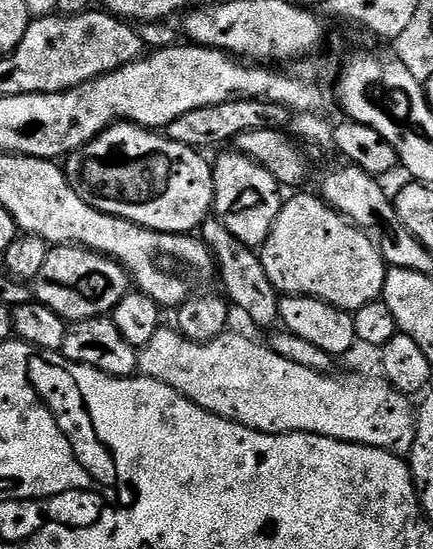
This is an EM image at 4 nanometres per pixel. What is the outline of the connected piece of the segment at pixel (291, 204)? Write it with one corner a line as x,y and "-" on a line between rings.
294,196
283,203
280,214
260,249
264,274
282,296
311,296
353,314
370,300
379,299
384,290
388,265
376,246
345,216
314,196

